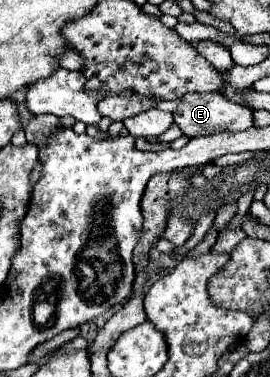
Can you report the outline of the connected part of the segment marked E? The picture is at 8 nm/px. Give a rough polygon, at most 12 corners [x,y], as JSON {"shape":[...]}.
{"shape":[[188,93],[174,111],[186,137],[254,127],[250,107]]}

